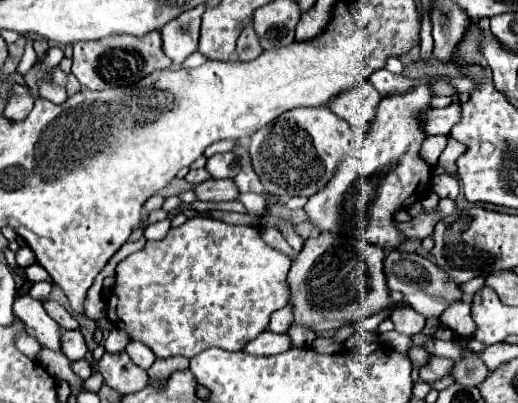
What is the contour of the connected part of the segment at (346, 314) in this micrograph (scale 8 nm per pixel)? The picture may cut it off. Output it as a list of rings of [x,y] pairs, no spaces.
[[[327,233],[309,237],[287,275],[291,291],[289,305],[293,307],[291,325],[307,327],[319,335],[387,309],[395,331],[405,335],[421,333],[423,317],[409,305],[401,305],[391,299],[383,273],[383,259],[385,251],[381,247],[363,245],[363,241],[353,241],[353,237],[335,237]]]

